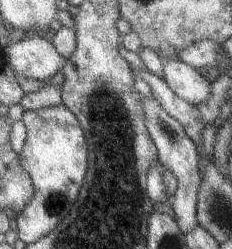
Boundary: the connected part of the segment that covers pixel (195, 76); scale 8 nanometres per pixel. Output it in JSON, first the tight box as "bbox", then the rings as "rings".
{"bbox":[162,57,211,106],"rings":[[[177,57],[163,62],[162,76],[171,91],[189,104],[196,106],[211,97],[211,82]]]}

